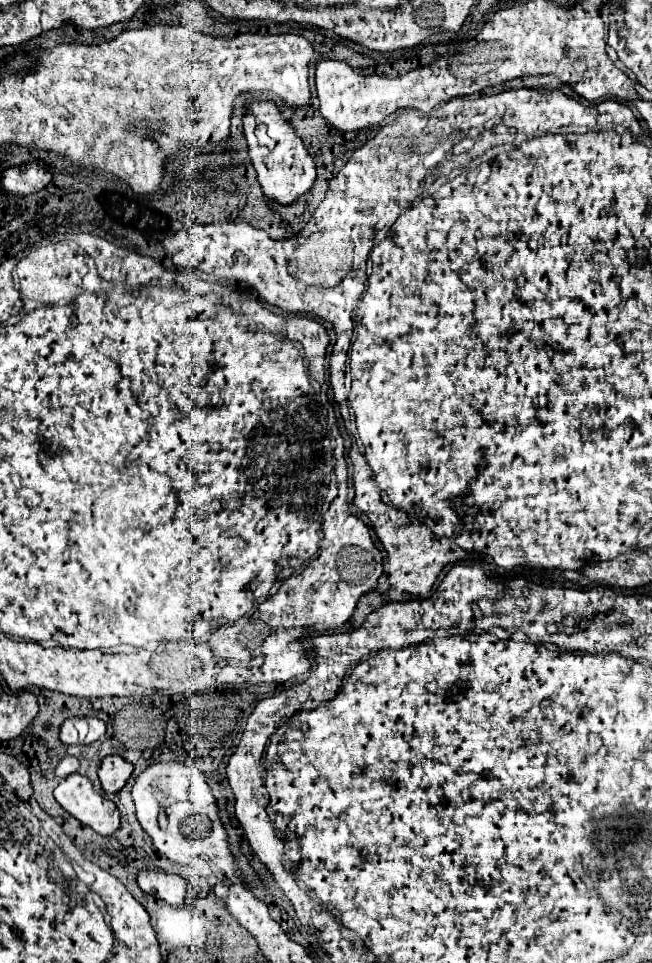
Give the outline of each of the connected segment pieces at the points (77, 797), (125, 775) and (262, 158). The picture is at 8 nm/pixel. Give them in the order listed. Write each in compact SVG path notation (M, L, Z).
M70 774L56 786L54 796L66 812L102 836L112 836L120 828L116 804L96 794L86 776Z
M106 756L100 764L98 776L106 794L116 794L124 788L128 778L132 776L134 766L126 762L122 756Z
M252 100L250 110L244 116L244 136L248 140L248 154L258 174L258 184L266 198L290 206L302 194L310 192L316 180L316 162L296 136L292 126L282 118L272 100Z

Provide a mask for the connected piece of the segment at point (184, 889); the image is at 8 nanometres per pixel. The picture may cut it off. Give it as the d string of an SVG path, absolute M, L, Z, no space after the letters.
M142 870L138 874L138 886L146 894L160 898L174 908L180 908L186 902L186 896L190 890L188 882L182 876L166 874L166 872L152 872L152 870Z

